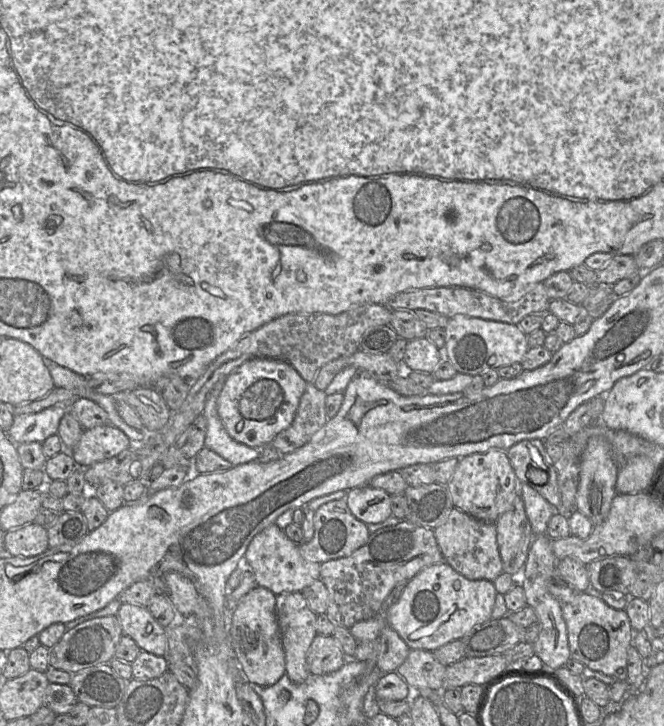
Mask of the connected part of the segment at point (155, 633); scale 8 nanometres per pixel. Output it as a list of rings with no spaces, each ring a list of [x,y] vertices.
[[[122,603],[117,613],[124,635],[132,638],[141,650],[165,656],[166,629],[160,625],[150,610],[133,603]]]

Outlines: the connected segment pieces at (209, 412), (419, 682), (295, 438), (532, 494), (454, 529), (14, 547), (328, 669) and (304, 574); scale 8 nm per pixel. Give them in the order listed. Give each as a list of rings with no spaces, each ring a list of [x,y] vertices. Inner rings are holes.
[[[224,380],[216,383],[205,403],[203,415],[207,421],[205,447],[214,451],[233,466],[257,461],[260,450],[232,439],[217,412],[217,400],[224,387]]]
[[[410,650],[397,673],[412,690],[432,689],[442,691],[442,681],[447,666],[441,664],[433,652]]]
[[[307,383],[292,424],[270,445],[285,455],[308,443],[328,420],[326,397],[324,391],[317,389],[313,383]]]
[[[519,483],[519,494],[523,499],[525,513],[534,537],[545,535],[548,522],[557,510],[527,484]]]
[[[453,507],[446,520],[434,529],[443,561],[469,580],[494,580],[503,573],[495,523],[484,522]]]
[[[36,522],[5,532],[4,545],[8,555],[25,557],[39,555],[50,547],[47,529]]]
[[[316,635],[307,653],[310,675],[325,675],[339,670],[347,661],[334,636]]]
[[[275,524],[254,536],[245,552],[245,558],[253,569],[258,586],[269,589],[275,595],[302,592],[320,579],[321,564],[304,559],[298,550],[298,544],[292,542]]]

